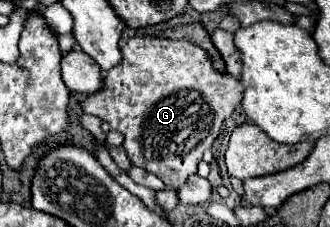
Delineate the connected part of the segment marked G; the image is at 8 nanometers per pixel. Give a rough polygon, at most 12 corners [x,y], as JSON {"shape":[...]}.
{"shape":[[135,36],[83,112],[181,188],[243,86],[191,42]]}

